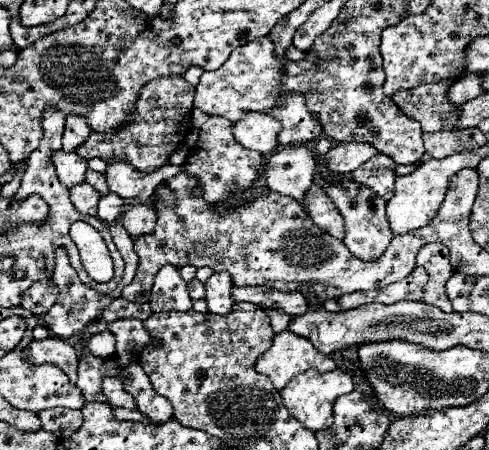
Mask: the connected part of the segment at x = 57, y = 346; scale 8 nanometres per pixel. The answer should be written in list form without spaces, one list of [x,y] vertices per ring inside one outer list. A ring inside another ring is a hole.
[[[46,338],[46,340],[34,340],[26,350],[24,350],[24,360],[30,364],[56,364],[62,368],[72,384],[76,382],[76,368],[78,368],[78,356],[76,350],[64,342],[62,338]]]

